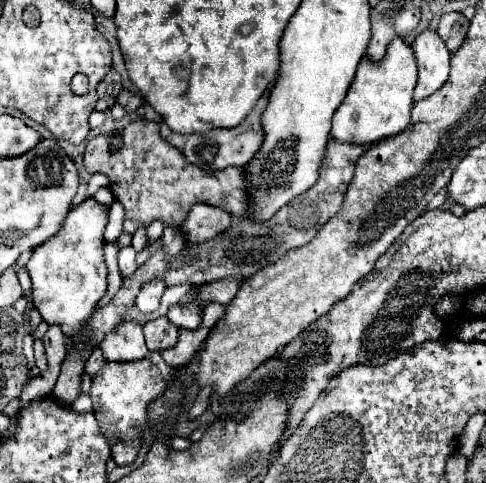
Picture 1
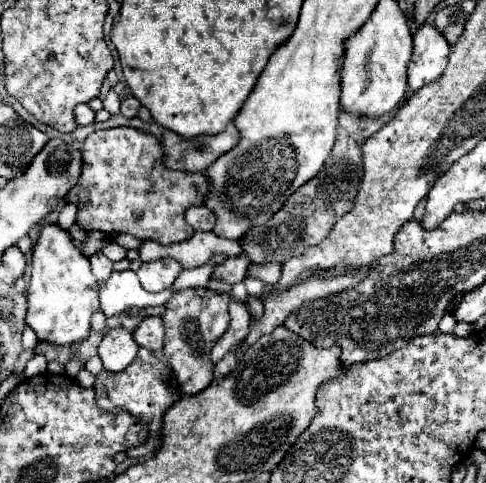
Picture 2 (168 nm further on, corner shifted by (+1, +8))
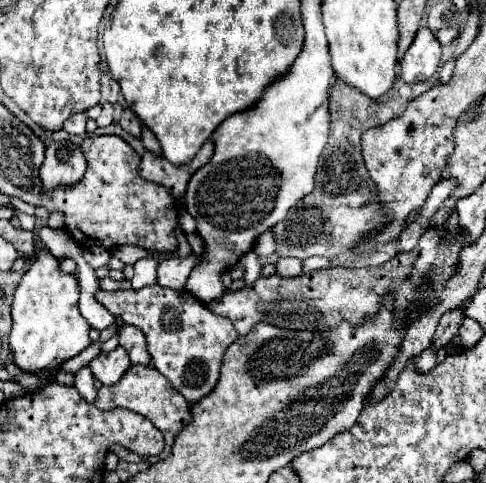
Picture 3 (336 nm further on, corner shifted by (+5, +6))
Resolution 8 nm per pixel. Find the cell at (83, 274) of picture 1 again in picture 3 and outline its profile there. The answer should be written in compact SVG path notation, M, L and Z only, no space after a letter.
M38 250L30 270L22 276L12 302L12 332L10 350L14 364L28 372L38 374L44 370L56 372L66 360L80 354L90 346L88 322L78 312L78 282L72 274L60 272L60 262L48 250Z

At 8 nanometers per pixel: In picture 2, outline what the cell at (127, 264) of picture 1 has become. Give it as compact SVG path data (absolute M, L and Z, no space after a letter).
M124 270L114 272L112 278L104 284L100 284L100 308L106 316L120 314L128 308L144 308L144 306L160 306L168 302L168 296L164 294L148 294L140 282L136 272Z

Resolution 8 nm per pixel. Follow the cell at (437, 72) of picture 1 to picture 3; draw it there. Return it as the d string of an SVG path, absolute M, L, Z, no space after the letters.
M426 26L418 28L414 42L400 60L402 80L408 84L430 80L440 68L440 56L442 56L442 46L434 38L434 34Z

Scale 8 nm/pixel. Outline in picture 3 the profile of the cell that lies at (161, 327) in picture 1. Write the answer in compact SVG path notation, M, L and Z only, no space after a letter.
M124 324L118 332L118 338L120 338L120 346L126 348L126 352L130 354L130 360L132 364L150 364L150 356L148 356L148 350L146 350L146 340L144 340L144 334L136 328L136 326L130 326L130 324Z

